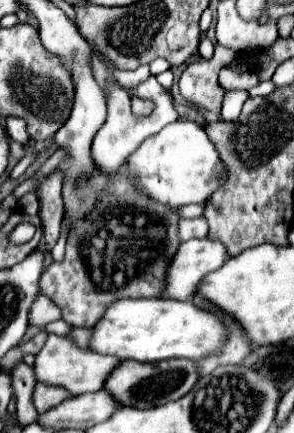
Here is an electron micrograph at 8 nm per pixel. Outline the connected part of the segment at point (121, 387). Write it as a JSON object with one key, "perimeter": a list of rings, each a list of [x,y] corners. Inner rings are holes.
{"perimeter":[[[187,358],[161,360],[159,364],[139,364],[137,360],[123,360],[107,378],[105,390],[111,392],[117,400],[121,400],[123,406],[153,408],[159,404],[167,404],[171,400],[179,400],[195,386],[197,380],[197,364]]]}

